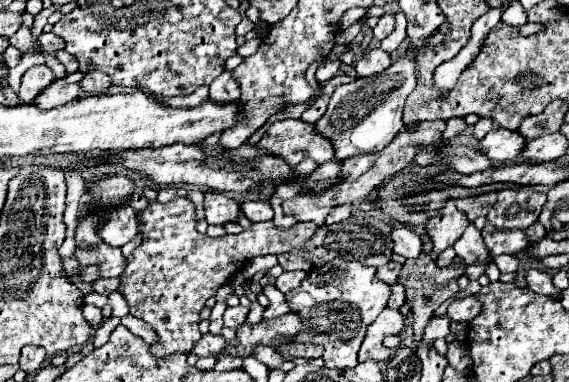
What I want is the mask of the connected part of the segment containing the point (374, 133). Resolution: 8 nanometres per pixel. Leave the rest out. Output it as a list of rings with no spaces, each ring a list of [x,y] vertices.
[[[445,21],[437,29],[437,35],[429,37],[421,47],[405,49],[405,53],[395,63],[391,63],[385,71],[381,71],[381,75],[359,77],[333,91],[329,107],[325,115],[315,123],[315,127],[323,137],[331,139],[337,161],[359,153],[377,153],[401,131],[403,103],[407,95],[415,89],[417,55],[419,51],[429,51],[429,47],[439,47],[443,39],[447,39],[447,35],[449,35],[449,21]]]

